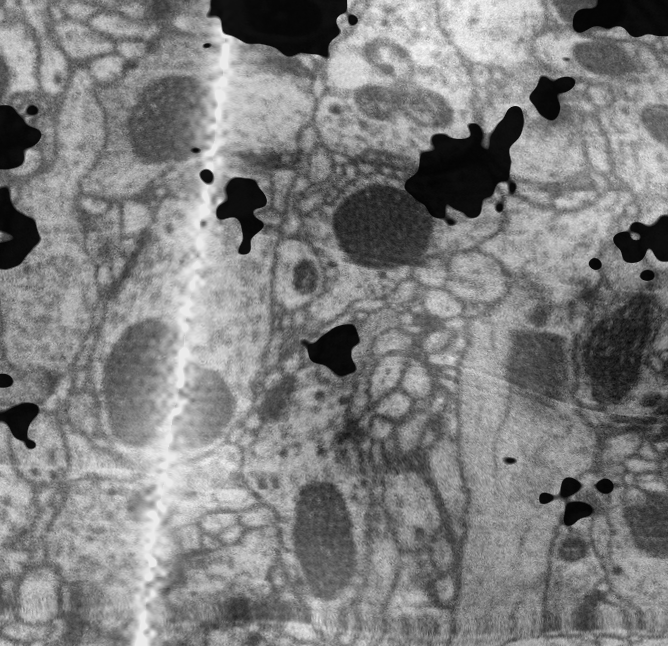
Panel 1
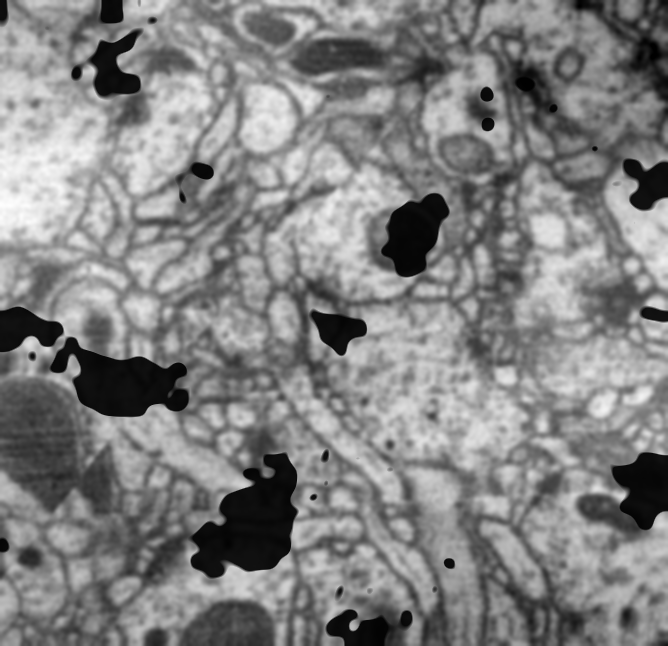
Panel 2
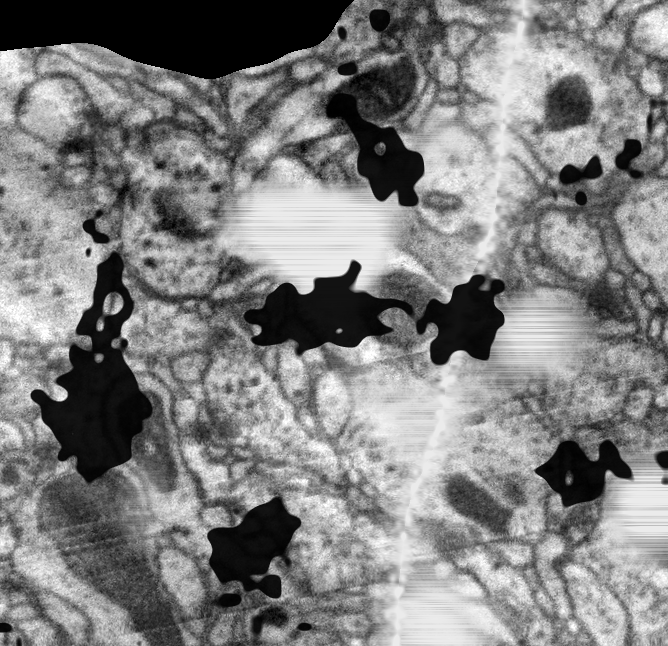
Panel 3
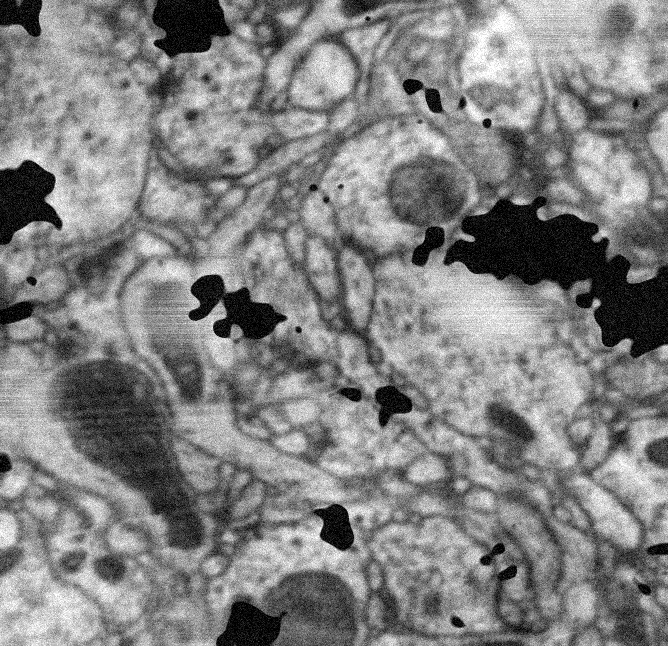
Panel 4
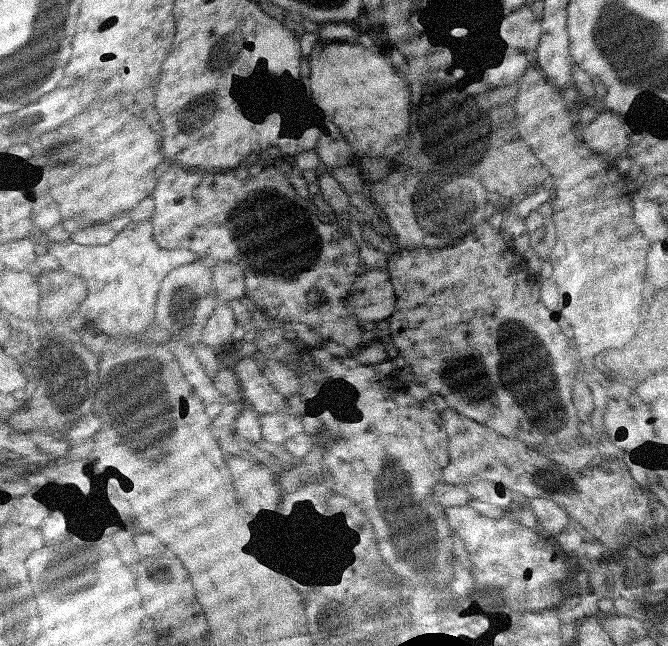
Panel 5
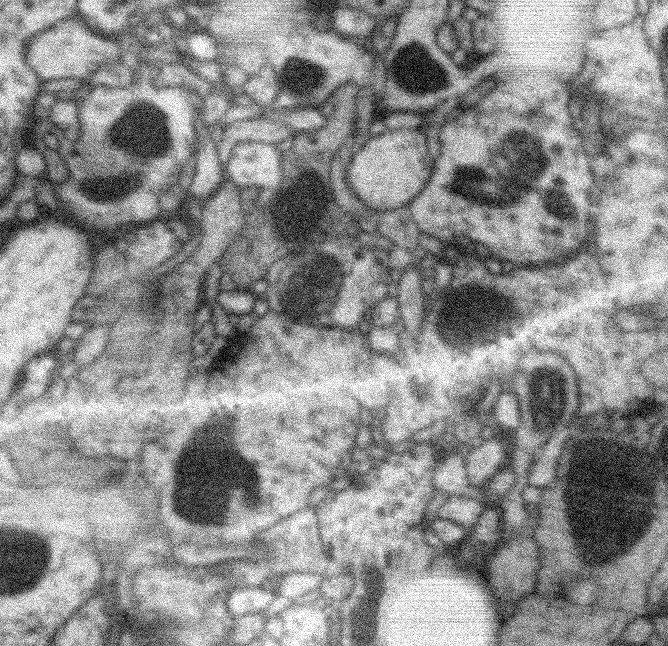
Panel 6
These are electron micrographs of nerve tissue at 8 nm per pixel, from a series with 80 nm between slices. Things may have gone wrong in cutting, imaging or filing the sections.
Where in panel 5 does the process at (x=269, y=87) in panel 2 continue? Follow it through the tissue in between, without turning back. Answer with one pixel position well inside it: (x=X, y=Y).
(x=368, y=98)

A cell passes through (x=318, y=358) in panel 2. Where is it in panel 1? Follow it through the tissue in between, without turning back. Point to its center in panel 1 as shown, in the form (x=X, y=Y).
(x=296, y=275)

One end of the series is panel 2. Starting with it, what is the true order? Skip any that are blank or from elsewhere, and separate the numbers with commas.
2, 4, 3, 6, 5, 1

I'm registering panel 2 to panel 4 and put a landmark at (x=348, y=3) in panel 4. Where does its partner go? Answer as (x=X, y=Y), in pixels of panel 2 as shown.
(x=305, y=60)

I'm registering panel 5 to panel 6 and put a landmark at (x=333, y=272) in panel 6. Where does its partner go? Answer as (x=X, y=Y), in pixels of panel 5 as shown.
(x=419, y=197)

